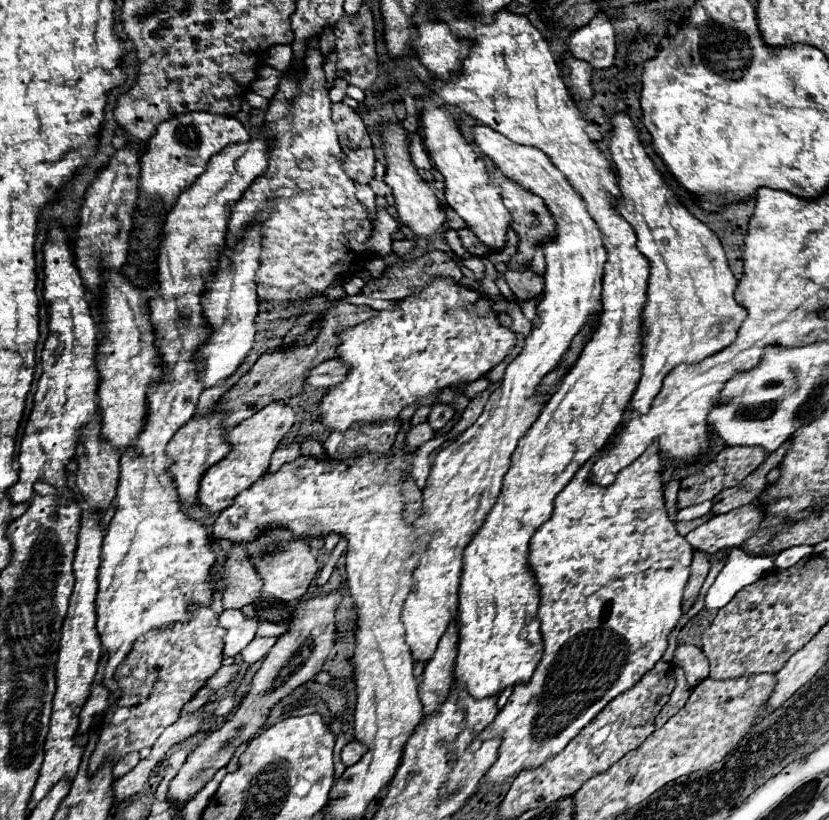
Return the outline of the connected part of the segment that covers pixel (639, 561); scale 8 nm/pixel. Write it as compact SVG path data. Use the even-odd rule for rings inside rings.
M657 440L633 464L623 468L611 486L591 482L591 464L599 460L601 454L603 450L595 452L585 468L579 468L563 492L555 496L551 518L541 524L531 538L527 560L535 574L541 598L537 620L543 636L543 658L531 680L525 686L513 688L511 698L499 710L493 724L489 724L477 736L473 746L469 746L469 752L475 752L481 740L501 738L499 756L493 762L493 768L481 778L479 788L503 784L509 776L537 768L551 756L559 754L615 696L629 690L655 666L657 660L661 660L667 648L667 636L683 616L681 600L689 580L693 548L675 530L675 524L667 514L661 484L663 464Z

